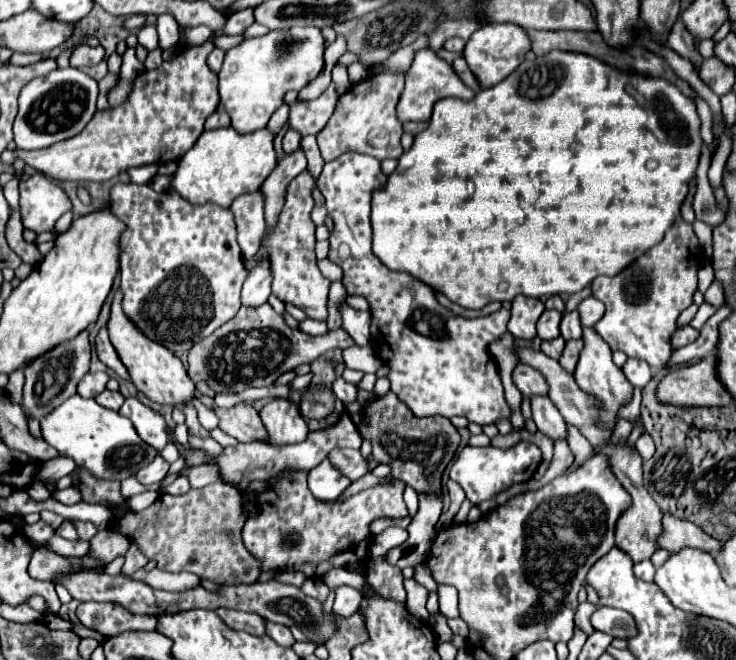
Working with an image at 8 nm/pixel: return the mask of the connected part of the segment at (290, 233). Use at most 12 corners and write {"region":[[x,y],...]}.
{"region":[[315,180],[287,186],[251,262],[271,264],[273,296],[325,320],[331,282],[315,258]]}

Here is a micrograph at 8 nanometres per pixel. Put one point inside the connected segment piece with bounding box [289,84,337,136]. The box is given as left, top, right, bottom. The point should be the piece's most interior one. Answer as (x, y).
(309, 117)

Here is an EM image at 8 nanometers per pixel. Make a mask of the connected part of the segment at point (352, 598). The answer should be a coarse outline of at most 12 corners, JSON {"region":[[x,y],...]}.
{"region":[[339,586],[333,612],[347,618],[363,600],[361,590]]}

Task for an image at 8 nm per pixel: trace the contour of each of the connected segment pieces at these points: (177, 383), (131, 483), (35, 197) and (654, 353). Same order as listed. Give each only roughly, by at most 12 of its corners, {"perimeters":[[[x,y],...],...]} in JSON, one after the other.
{"perimeters":[[[115,294],[107,324],[131,382],[151,402],[183,406],[195,384],[181,360],[145,338]],[[135,475],[121,482],[121,494],[128,499],[144,491],[158,491],[162,481],[141,485]],[[43,174],[21,182],[23,226],[49,232],[71,210],[61,186]],[[677,218],[621,274],[593,280],[613,352],[665,368],[701,246]]]}

